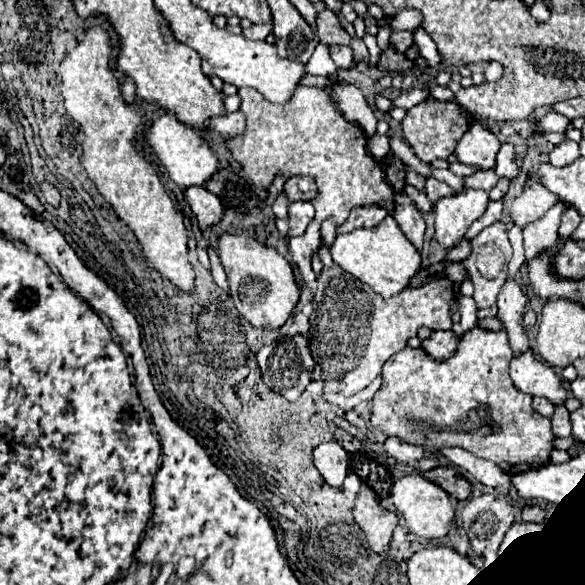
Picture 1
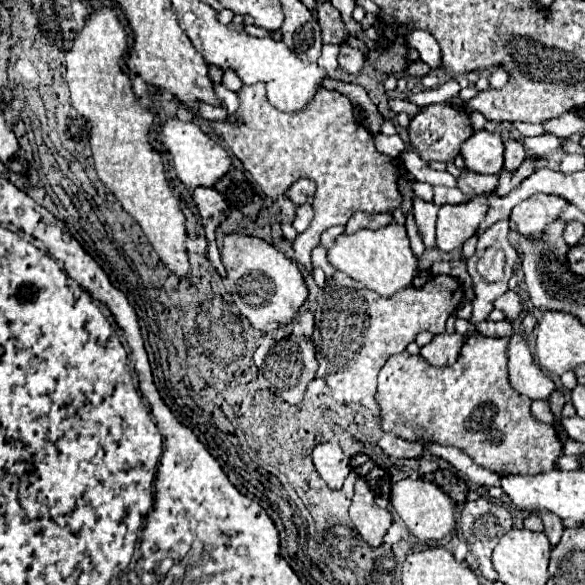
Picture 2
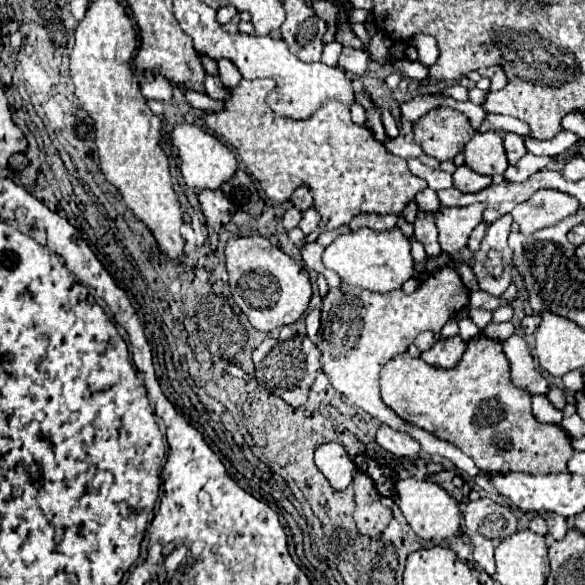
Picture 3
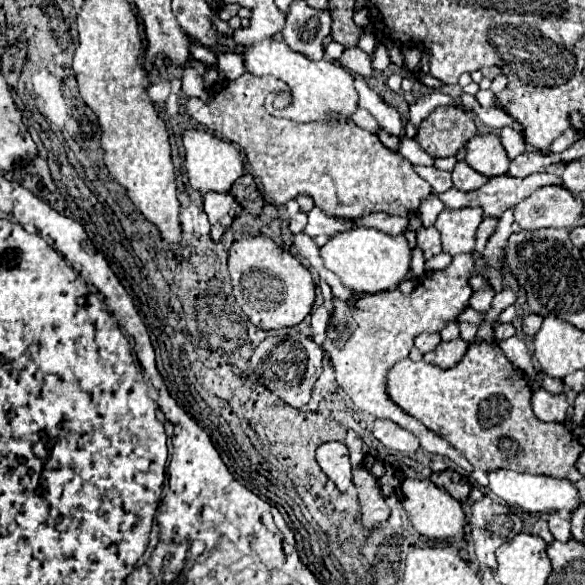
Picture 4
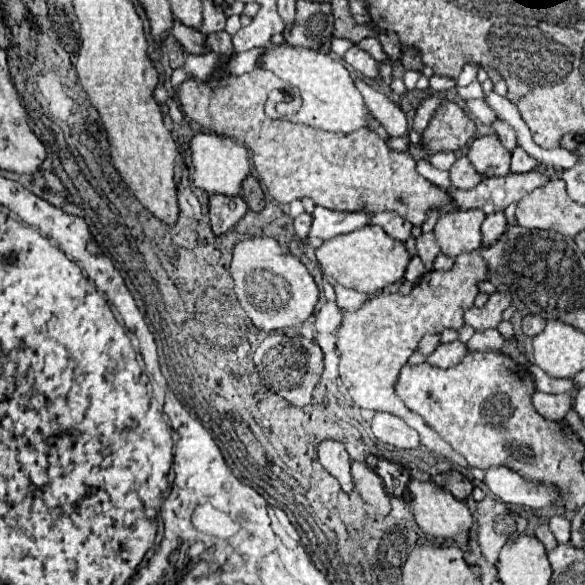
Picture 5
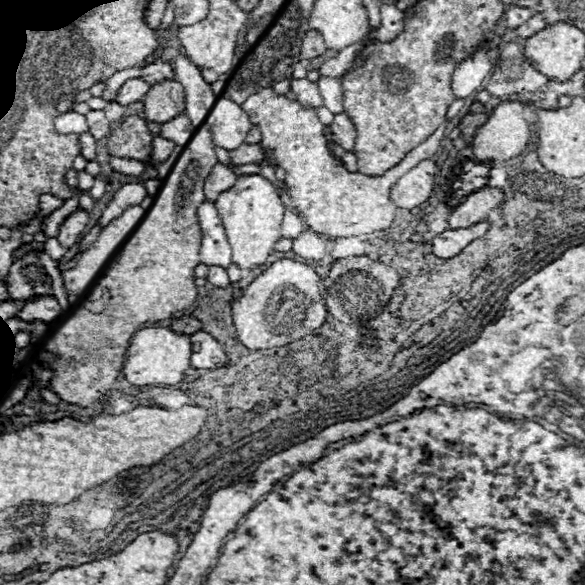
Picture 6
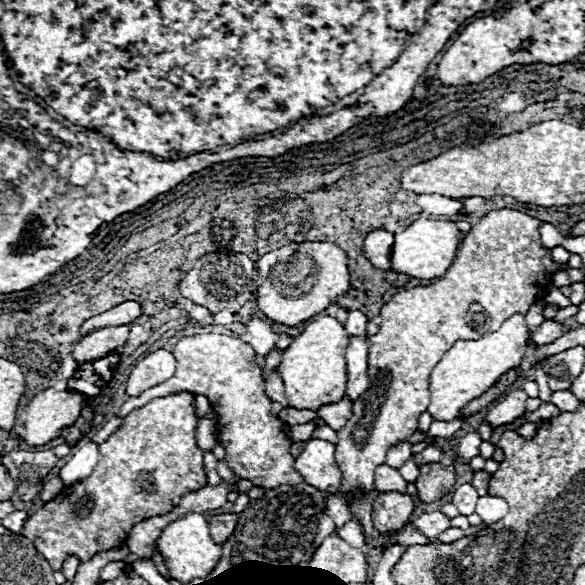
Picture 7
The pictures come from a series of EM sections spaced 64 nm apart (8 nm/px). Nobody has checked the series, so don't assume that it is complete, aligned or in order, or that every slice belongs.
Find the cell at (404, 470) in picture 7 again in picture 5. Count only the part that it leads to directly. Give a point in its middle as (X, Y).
(445, 161)

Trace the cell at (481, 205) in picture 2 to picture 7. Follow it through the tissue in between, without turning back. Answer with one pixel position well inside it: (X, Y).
(316, 466)

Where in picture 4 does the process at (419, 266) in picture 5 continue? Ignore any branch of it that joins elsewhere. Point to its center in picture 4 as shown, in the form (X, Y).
(418, 266)

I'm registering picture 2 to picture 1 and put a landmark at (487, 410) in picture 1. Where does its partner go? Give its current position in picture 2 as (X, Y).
(484, 414)

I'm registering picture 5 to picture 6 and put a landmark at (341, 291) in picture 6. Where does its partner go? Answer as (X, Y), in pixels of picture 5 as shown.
(289, 348)

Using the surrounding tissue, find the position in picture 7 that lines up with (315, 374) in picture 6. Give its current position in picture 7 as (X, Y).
(280, 204)

